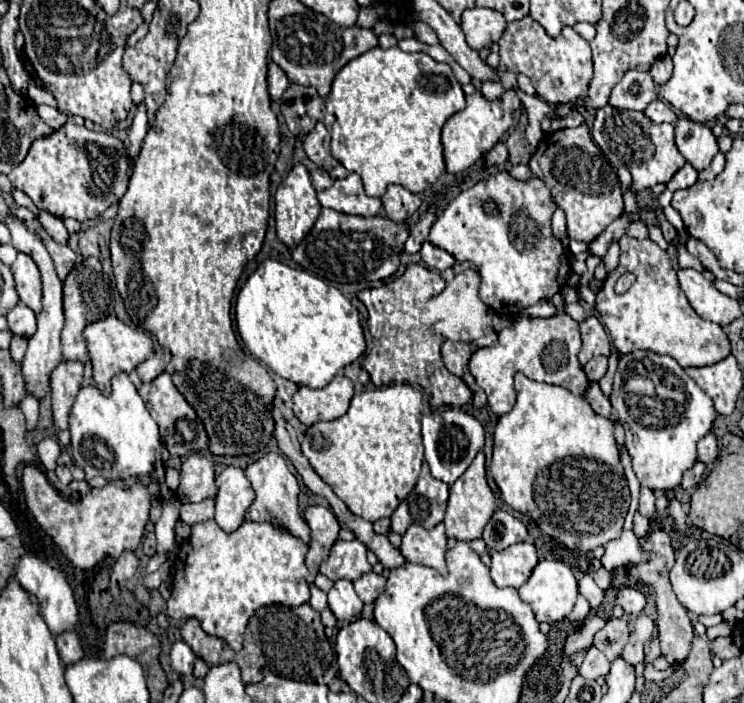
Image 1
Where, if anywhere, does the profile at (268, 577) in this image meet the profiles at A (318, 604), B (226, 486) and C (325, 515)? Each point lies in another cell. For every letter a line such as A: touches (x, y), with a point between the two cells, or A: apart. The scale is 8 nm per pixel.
A: touches (309, 593)
B: touches (225, 530)
C: touches (306, 565)

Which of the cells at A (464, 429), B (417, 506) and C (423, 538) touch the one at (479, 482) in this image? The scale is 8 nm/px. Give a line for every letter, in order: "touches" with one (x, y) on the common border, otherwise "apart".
A: touches (466, 469)
B: touches (446, 503)
C: touches (445, 529)

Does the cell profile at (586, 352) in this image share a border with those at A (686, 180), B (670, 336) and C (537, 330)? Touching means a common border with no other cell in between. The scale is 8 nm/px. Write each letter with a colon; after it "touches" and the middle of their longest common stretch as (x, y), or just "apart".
A: apart
B: touches (606, 330)
C: touches (580, 347)

